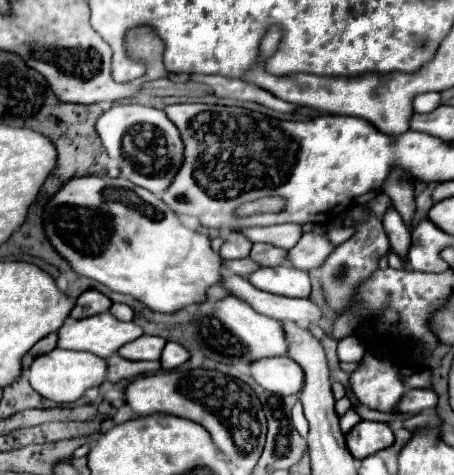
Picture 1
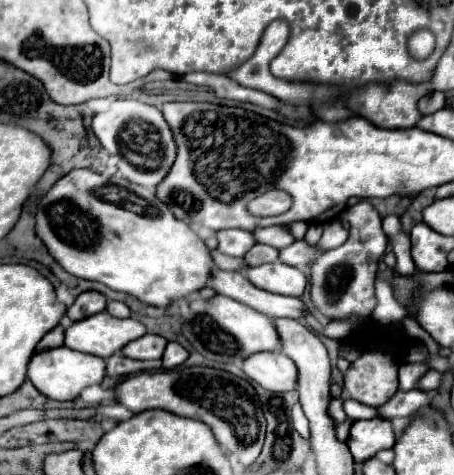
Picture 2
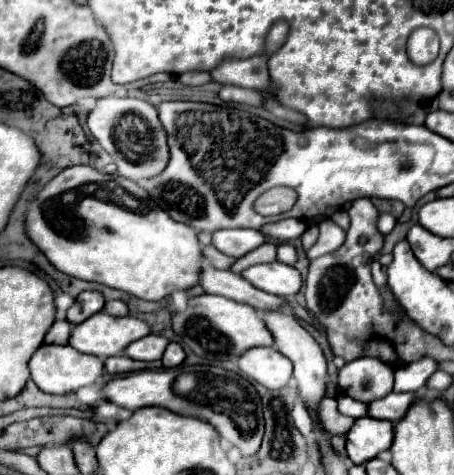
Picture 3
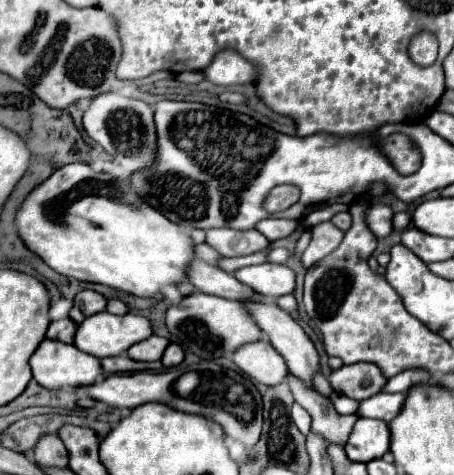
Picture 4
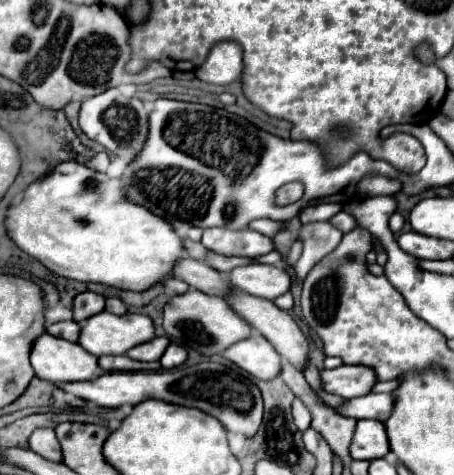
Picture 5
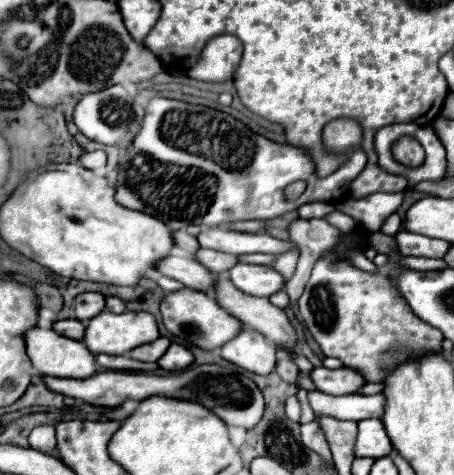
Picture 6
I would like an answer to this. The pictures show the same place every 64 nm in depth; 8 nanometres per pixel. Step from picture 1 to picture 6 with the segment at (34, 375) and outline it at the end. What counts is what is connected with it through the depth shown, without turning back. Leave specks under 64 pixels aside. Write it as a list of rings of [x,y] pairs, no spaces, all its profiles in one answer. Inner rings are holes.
[[[40,326],[28,330],[26,332],[26,350],[28,350],[32,366],[36,368],[36,372],[40,376],[88,378],[88,376],[96,374],[96,358],[94,358],[94,354],[88,352],[88,348],[82,342],[60,336],[54,330],[46,330],[46,328],[40,328]],[[50,370],[62,370],[62,372],[50,372]]]

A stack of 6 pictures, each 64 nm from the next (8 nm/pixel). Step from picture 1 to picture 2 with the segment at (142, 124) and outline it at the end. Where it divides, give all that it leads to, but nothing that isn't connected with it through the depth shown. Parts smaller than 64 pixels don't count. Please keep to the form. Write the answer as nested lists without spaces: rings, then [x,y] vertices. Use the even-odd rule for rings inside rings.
[[[114,100],[104,112],[98,112],[92,120],[92,130],[100,144],[118,160],[118,172],[140,184],[144,188],[156,190],[156,184],[168,176],[174,160],[176,160],[176,142],[172,136],[172,128],[164,120],[162,112],[154,106],[142,104],[138,100]]]

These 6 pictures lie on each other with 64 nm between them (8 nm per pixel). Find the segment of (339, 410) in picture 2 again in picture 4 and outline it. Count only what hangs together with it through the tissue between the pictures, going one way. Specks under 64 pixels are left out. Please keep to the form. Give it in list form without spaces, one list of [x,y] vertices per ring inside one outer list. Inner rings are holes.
[[[292,374],[288,376],[288,384],[290,384],[290,390],[292,390],[296,402],[304,410],[308,410],[308,414],[312,416],[312,432],[324,436],[328,442],[336,442],[336,444],[344,446],[358,416],[342,416],[342,414],[338,414],[332,408],[332,402],[326,396],[306,388]]]

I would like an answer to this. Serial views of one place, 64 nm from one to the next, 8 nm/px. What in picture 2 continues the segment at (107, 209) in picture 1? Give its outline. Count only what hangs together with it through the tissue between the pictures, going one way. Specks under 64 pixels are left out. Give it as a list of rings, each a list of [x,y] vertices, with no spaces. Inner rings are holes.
[[[74,170],[60,178],[40,200],[36,212],[36,234],[48,246],[50,254],[66,272],[106,284],[112,290],[132,294],[144,304],[168,308],[176,300],[202,290],[212,274],[214,260],[204,240],[182,220],[172,216],[170,208],[148,188],[132,184],[120,176],[104,176],[92,170]]]

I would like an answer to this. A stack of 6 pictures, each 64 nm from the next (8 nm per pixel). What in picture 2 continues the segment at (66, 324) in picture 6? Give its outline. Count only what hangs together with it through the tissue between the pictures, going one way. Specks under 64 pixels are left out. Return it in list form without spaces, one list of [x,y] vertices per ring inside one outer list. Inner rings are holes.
[[[56,326],[54,330],[50,330],[36,346],[36,352],[42,352],[42,350],[50,350],[50,348],[56,348],[56,346],[62,346],[62,340],[64,340],[64,332],[62,332],[62,326]]]

